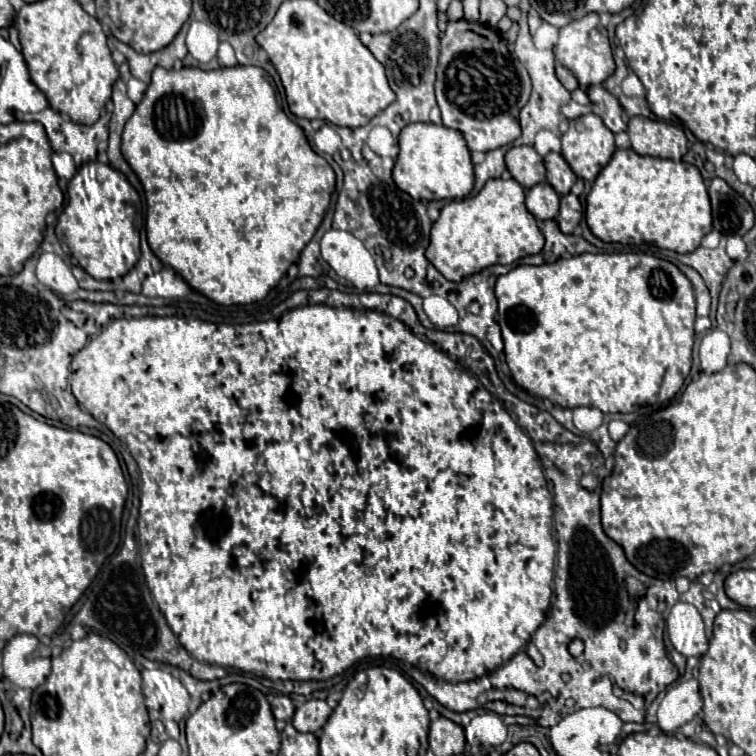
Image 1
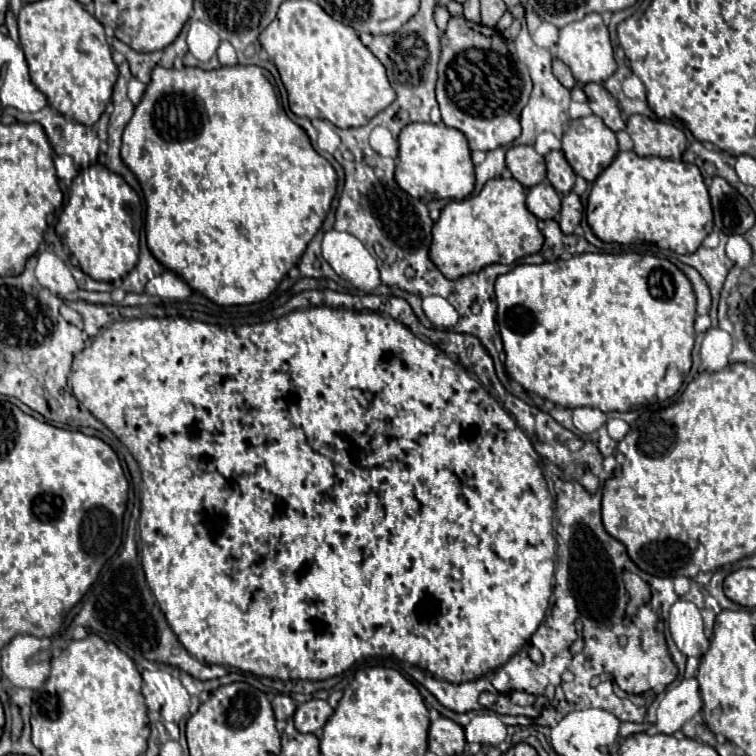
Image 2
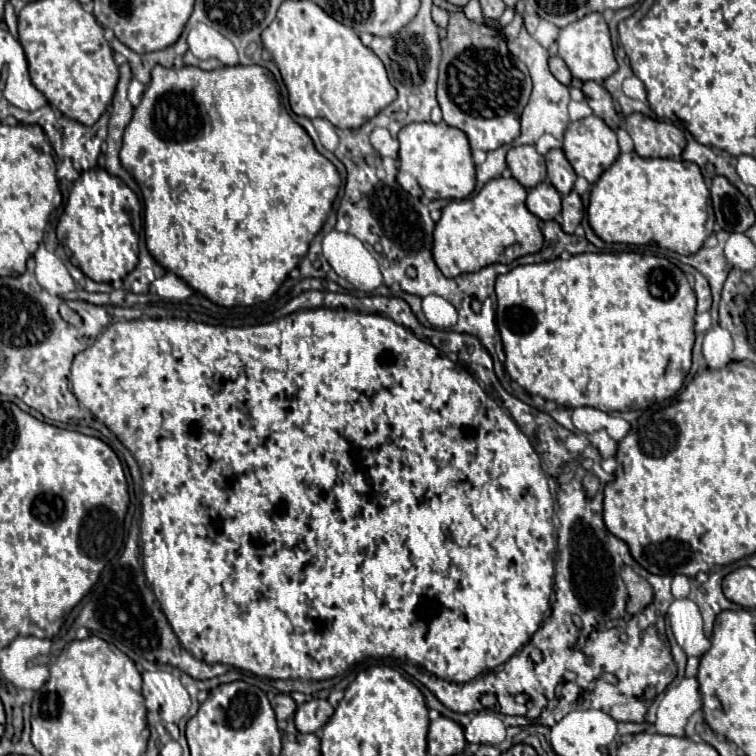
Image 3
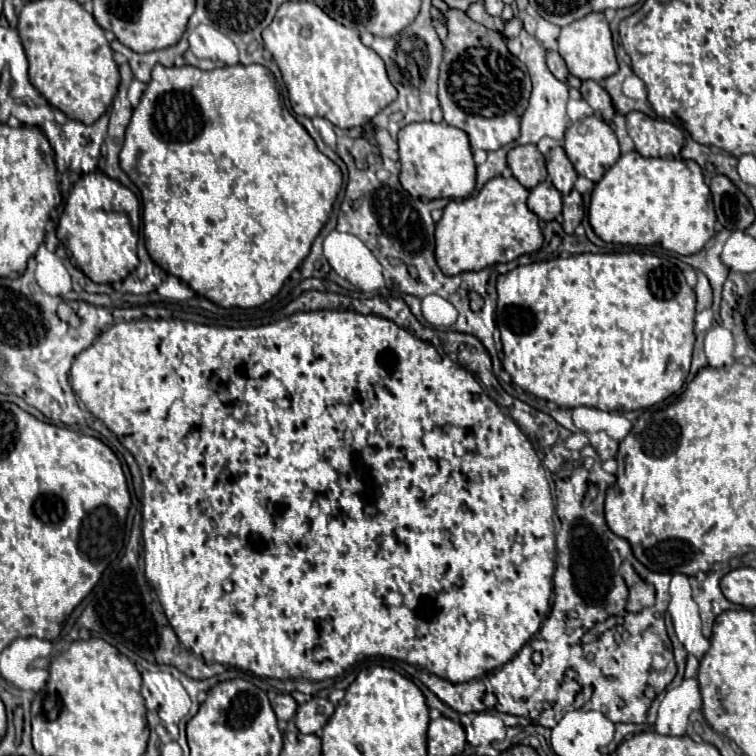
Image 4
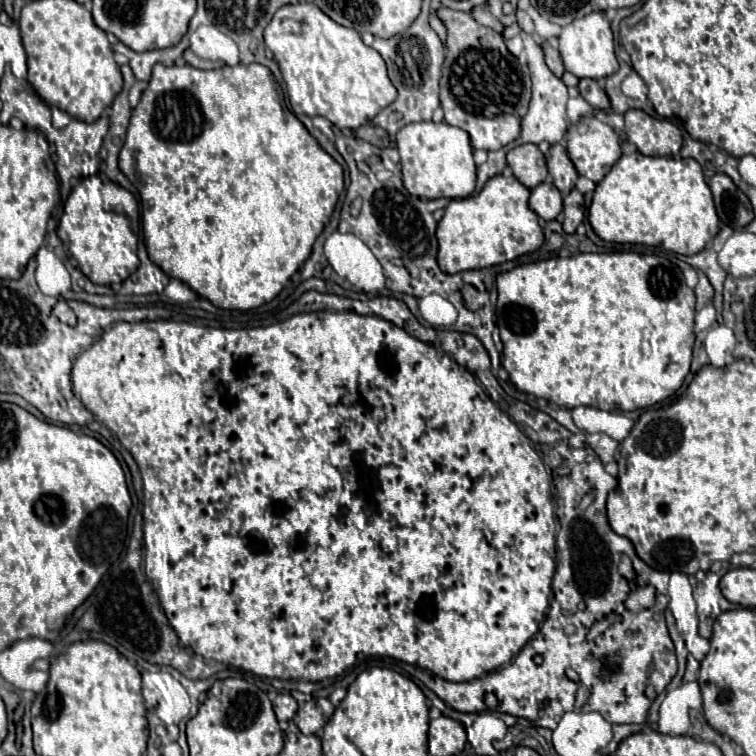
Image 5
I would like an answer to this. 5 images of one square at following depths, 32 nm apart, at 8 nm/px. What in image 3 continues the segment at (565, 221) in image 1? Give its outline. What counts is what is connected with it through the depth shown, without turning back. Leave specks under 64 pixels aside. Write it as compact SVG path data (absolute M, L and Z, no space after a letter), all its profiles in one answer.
M572 190L568 196L562 198L562 214L560 214L560 226L566 234L572 234L574 228L580 224L584 216L584 206L580 196Z

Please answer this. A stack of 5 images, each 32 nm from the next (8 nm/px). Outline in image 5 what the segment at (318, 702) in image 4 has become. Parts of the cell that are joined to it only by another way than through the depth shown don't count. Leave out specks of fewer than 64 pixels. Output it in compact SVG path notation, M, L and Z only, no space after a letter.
M314 698L306 702L302 708L298 708L294 722L300 728L300 732L316 734L324 728L324 724L330 720L332 714L334 714L334 704L328 698Z

